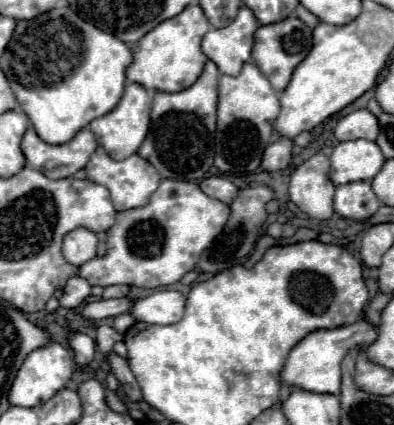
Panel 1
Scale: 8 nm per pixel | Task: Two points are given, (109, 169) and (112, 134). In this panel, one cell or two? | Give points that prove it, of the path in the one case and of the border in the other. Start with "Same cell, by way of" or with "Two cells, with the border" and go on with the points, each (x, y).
Two cells, with the border (99, 147), (102, 147), (108, 156), (119, 161), (138, 153)

